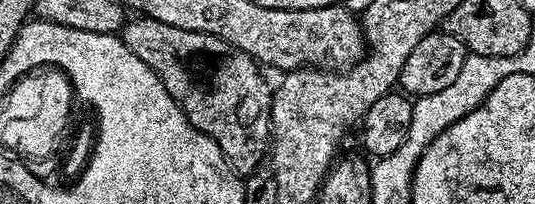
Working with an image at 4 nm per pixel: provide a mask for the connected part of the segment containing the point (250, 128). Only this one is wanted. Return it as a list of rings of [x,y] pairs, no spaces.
[[[145,17],[131,18],[122,28],[120,37],[124,45],[128,45],[128,49],[132,49],[136,57],[140,57],[140,61],[144,61],[144,65],[158,74],[164,89],[168,89],[171,97],[178,102],[191,125],[205,135],[212,136],[216,145],[220,145],[224,157],[235,171],[253,173],[258,170],[270,145],[272,87],[271,84],[266,84],[266,79],[262,76],[263,68],[252,56],[245,55],[239,47],[233,47],[215,35],[180,29],[176,25],[164,25],[164,21]]]

